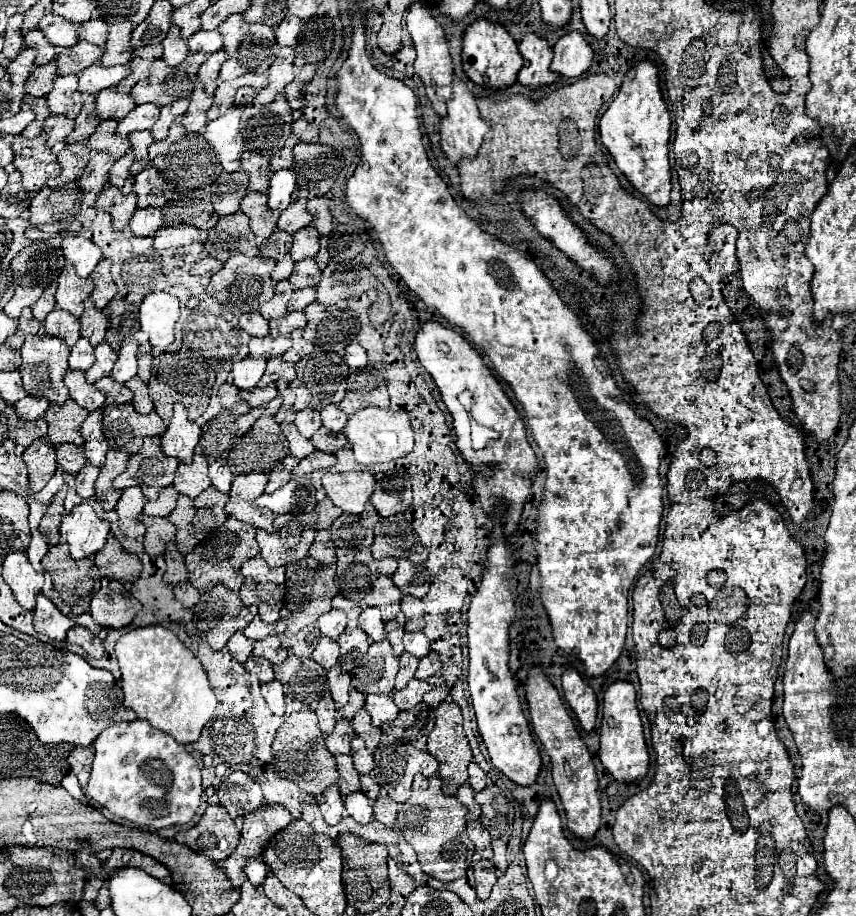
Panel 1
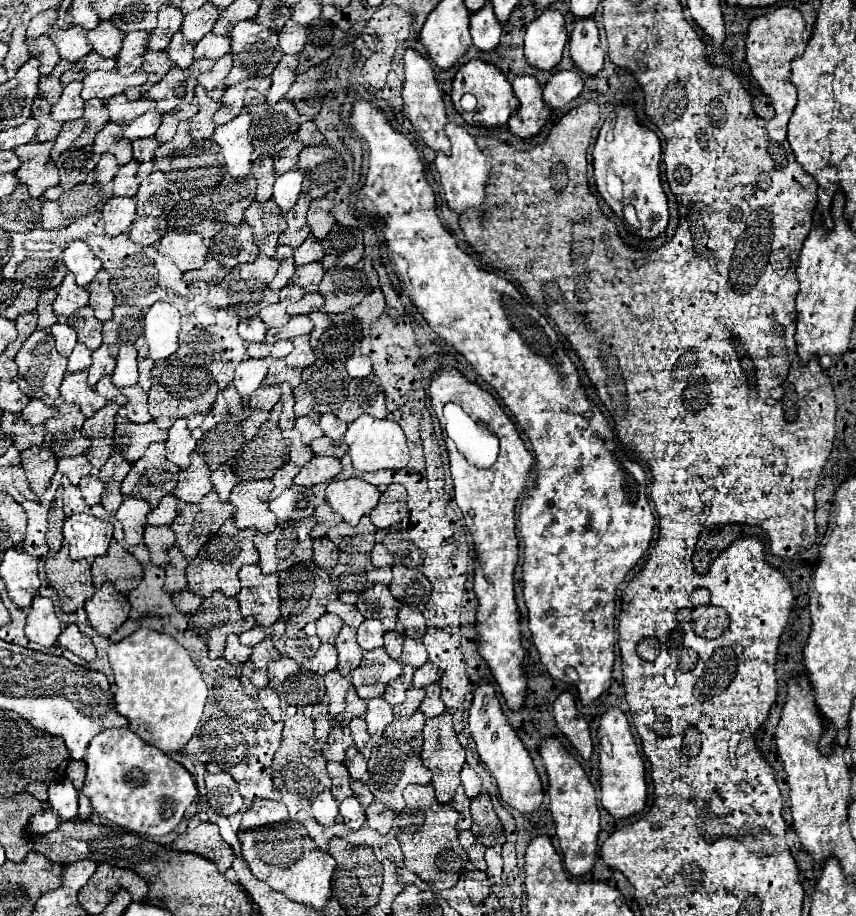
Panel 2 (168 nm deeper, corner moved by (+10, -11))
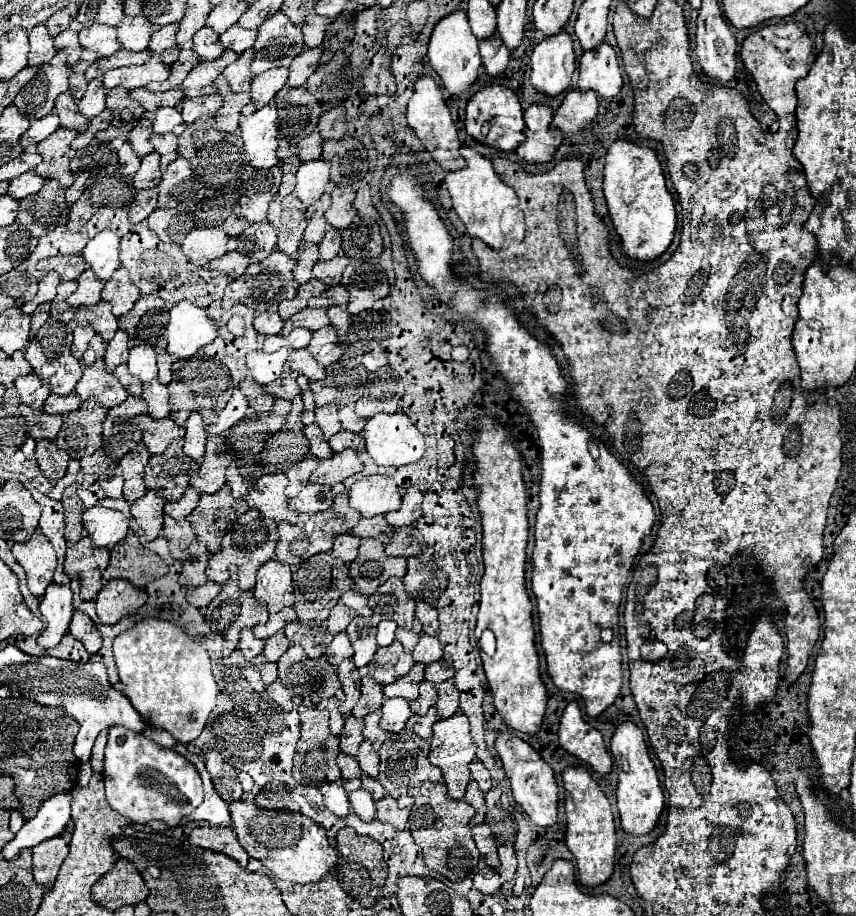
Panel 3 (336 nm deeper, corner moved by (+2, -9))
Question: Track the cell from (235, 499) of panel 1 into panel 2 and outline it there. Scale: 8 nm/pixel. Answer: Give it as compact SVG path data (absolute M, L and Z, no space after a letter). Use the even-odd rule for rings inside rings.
M247 479L231 489L229 503L235 507L235 523L251 523L257 533L267 533L275 529L275 515L269 511L269 493L273 491L273 481L269 479Z

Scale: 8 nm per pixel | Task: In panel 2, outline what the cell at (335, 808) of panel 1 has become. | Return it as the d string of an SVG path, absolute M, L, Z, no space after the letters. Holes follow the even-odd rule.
M323 791L323 793L313 801L311 807L313 807L313 815L315 815L315 819L317 819L319 825L323 825L323 827L335 825L339 803L333 799L331 791Z

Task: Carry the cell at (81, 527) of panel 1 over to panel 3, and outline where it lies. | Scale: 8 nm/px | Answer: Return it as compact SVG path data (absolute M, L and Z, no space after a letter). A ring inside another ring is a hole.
M95 505L83 513L83 525L93 539L93 545L113 547L127 535L129 517L121 511Z

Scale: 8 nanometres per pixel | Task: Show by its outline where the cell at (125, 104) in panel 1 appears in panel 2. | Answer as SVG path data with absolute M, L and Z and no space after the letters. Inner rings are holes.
M115 95L115 97L107 99L107 103L105 103L105 111L109 113L109 121L113 121L117 125L131 123L133 119L137 119L139 115L143 115L151 107L153 107L153 103L149 99L129 101L125 95Z

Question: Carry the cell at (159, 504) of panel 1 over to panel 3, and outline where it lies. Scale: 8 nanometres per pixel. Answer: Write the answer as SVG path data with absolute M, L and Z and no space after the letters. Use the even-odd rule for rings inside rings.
M189 487L185 497L181 497L179 501L165 503L165 513L171 515L173 519L183 519L183 517L187 517L197 507L197 503L199 503L199 491Z

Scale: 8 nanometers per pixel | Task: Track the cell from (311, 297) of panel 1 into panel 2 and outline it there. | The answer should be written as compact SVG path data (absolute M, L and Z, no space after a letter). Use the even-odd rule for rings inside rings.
M307 293L307 295L303 295L301 301L291 303L287 307L287 313L289 315L307 315L311 311L319 311L321 307L323 307L323 297L319 293Z

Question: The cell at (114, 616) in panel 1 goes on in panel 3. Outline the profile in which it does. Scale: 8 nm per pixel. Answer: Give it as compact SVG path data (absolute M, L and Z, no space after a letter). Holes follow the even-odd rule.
M111 579L103 585L103 589L97 595L97 615L103 625L113 625L121 617L135 613L143 603L147 601L147 593L143 589L133 587L131 583L123 579Z

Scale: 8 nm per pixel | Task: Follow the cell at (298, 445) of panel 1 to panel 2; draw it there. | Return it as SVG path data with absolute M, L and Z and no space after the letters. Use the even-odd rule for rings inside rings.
M293 441L293 445L289 445L289 461L303 467L305 463L309 463L313 457L313 451L309 445L303 445L301 441Z

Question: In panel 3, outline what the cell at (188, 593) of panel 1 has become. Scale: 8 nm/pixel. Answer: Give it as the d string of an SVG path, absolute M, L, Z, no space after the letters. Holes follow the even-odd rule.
M211 581L201 585L201 587L189 587L187 589L187 601L195 607L207 607L215 599L215 595L219 595L219 589L221 589L221 585L211 583Z

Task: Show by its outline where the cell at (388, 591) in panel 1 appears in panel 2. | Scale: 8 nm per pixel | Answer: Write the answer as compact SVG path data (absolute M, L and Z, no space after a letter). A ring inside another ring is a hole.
M375 583L359 599L357 609L365 619L379 619L385 631L393 631L397 623L399 601L389 593L385 583Z

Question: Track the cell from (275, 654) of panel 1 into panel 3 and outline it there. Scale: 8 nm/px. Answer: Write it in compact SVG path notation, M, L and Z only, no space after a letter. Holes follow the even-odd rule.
M277 631L275 635L267 637L265 639L265 649L263 649L263 655L269 659L269 661L277 661L285 651L289 649L289 639L285 637L283 631Z

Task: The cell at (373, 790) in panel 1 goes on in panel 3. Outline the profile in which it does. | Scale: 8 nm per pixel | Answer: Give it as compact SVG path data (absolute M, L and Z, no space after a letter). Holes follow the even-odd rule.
M363 775L363 787L373 795L375 801L379 801L379 799L383 797L383 793L385 793L383 787L381 787L375 779L371 779L371 777L367 777L367 775Z

